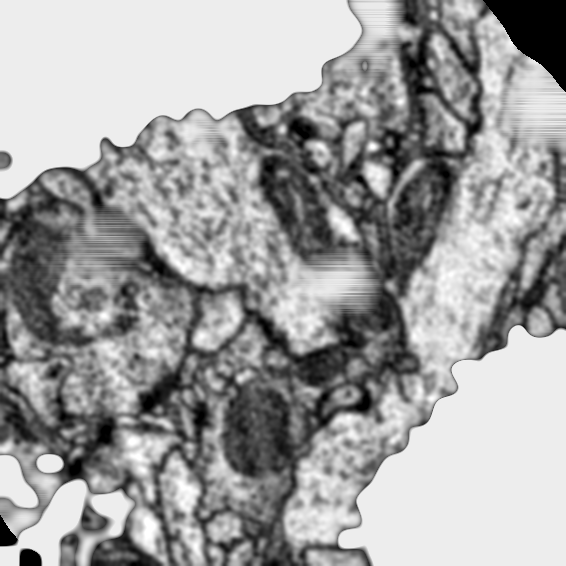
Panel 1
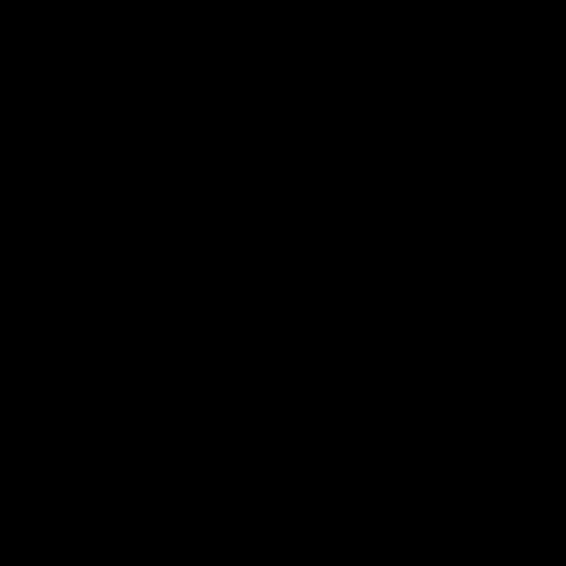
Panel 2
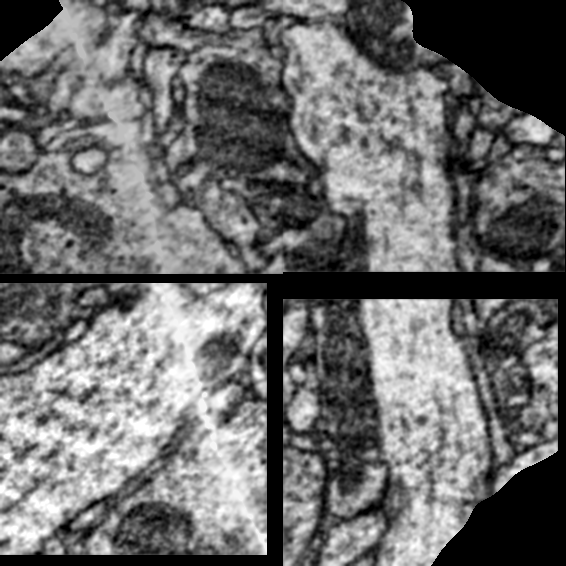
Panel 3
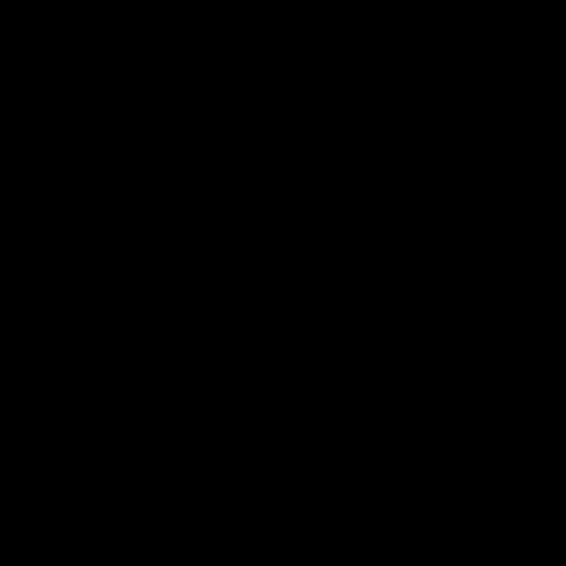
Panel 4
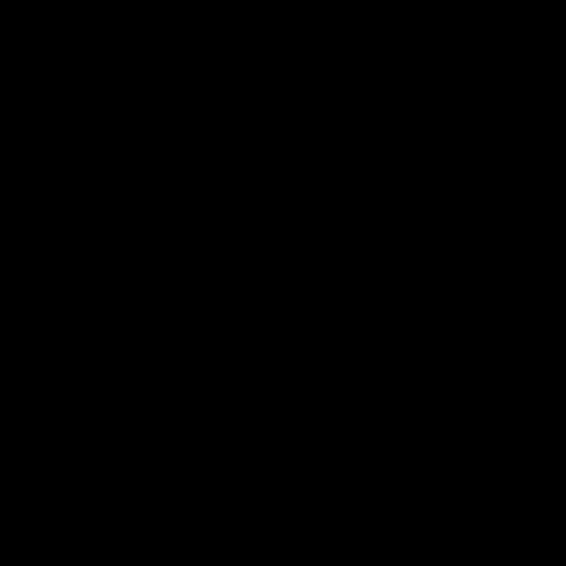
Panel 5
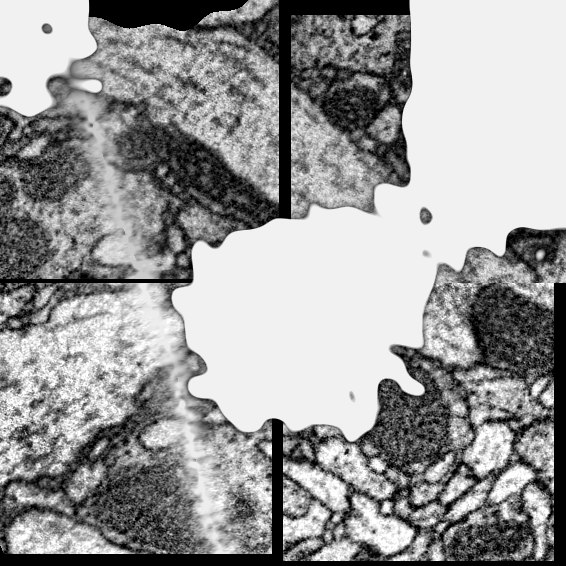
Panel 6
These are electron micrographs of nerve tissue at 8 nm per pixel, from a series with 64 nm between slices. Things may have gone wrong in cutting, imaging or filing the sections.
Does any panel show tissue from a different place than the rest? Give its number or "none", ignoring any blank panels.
none

